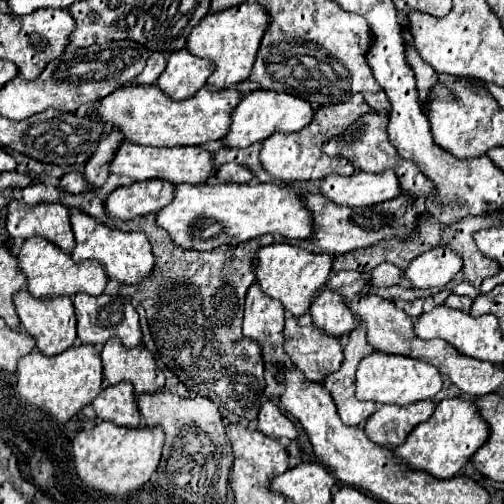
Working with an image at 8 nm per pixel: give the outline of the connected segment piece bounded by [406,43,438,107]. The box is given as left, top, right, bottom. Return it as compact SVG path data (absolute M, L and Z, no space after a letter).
M406 43L406 61L408 65L412 67L414 71L414 77L416 77L416 89L418 89L418 101L420 105L424 107L428 103L428 95L430 95L430 89L436 85L438 81L438 73L416 53L414 45L412 43Z

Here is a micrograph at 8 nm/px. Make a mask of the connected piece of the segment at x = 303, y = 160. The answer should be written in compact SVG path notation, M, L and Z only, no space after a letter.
M354 95L350 101L340 103L340 105L320 107L316 111L314 121L308 127L304 127L302 131L298 131L298 133L274 133L264 141L264 147L260 153L260 161L262 161L264 169L272 177L286 181L286 183L288 181L310 181L310 179L320 181L332 173L352 175L356 171L356 167L342 157L328 157L322 151L322 145L326 145L332 137L344 133L352 123L356 123L358 117L362 117L368 111L370 111L370 107L364 101L364 97L360 97L360 95Z

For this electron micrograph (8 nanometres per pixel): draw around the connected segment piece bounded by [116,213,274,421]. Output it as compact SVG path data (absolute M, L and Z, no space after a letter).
M144 215L134 221L118 221L116 225L140 225L140 229L146 233L152 253L156 257L156 269L152 271L152 277L146 277L140 281L140 285L124 285L124 293L130 297L136 297L148 315L148 325L152 331L152 337L156 341L160 359L164 365L196 395L204 395L214 399L222 409L252 421L258 417L260 411L260 397L264 393L264 363L260 345L248 337L242 335L242 311L244 311L244 297L248 287L254 283L254 269L252 261L256 257L258 247L272 245L274 237L264 235L256 237L252 241L236 243L236 245L220 245L212 249L210 253L200 253L196 249L180 249L170 237L166 229L160 229L156 225L156 215Z

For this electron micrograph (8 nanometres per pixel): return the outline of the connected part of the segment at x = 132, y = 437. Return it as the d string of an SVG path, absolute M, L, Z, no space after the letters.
M102 421L92 429L82 429L72 441L72 455L78 477L94 489L108 495L126 495L142 487L158 467L164 445L164 431L160 427L118 427Z

